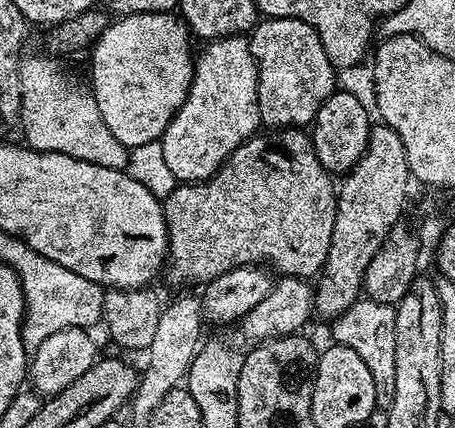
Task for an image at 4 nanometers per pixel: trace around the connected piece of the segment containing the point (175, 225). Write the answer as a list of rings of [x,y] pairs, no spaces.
[[[291,127],[259,132],[240,147],[236,147],[236,151],[232,151],[232,155],[207,181],[178,183],[162,201],[162,210],[166,219],[166,234],[168,235],[168,243],[166,244],[168,256],[164,266],[164,277],[167,277],[174,285],[198,285],[198,287],[202,287],[207,281],[216,279],[216,275],[224,275],[241,265],[260,265],[269,267],[275,274],[283,277],[313,278],[313,273],[318,275],[323,272],[328,259],[328,247],[332,243],[332,226],[336,223],[337,206],[338,194],[335,178],[322,166],[320,159],[314,154],[314,142],[308,136],[305,128]]]

